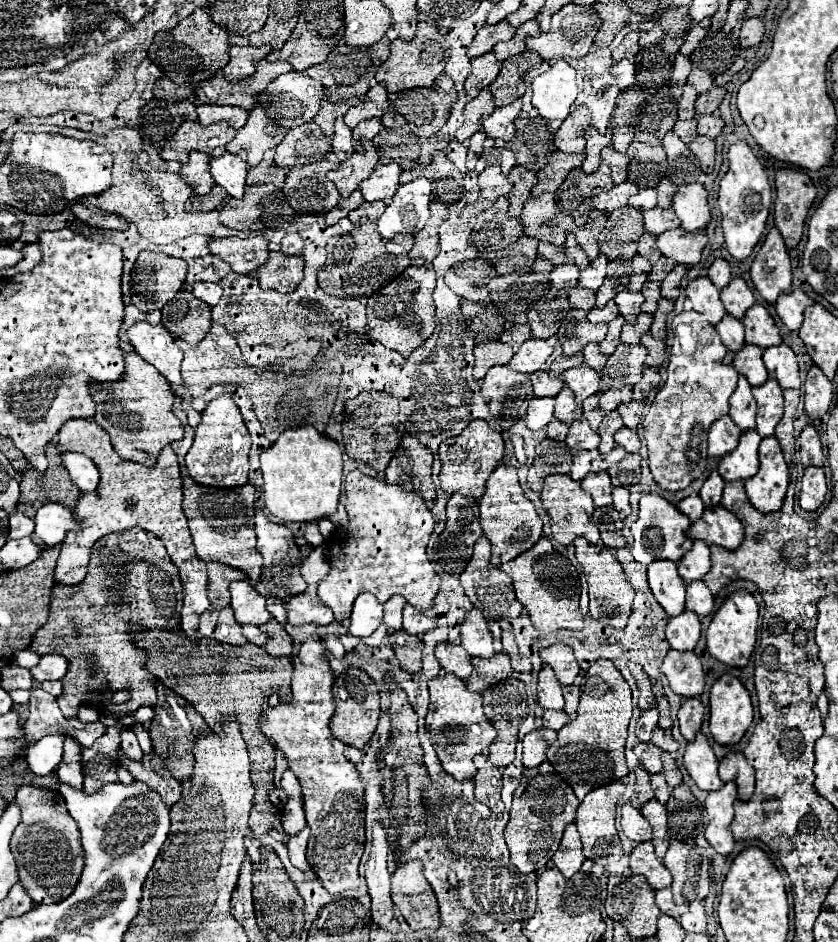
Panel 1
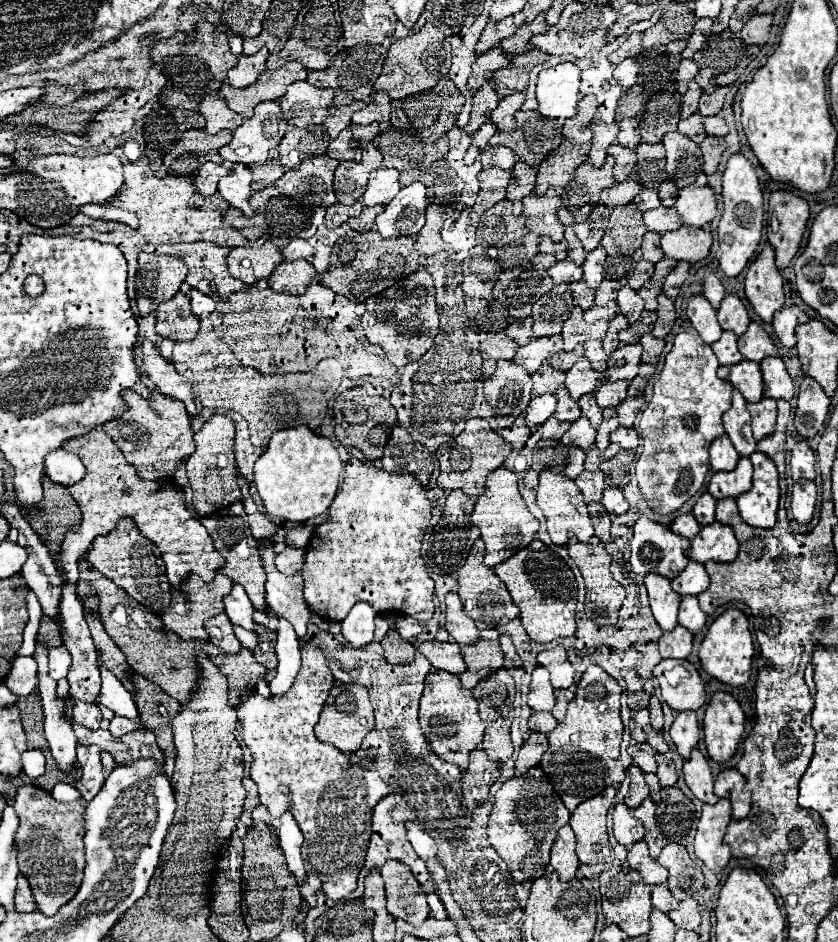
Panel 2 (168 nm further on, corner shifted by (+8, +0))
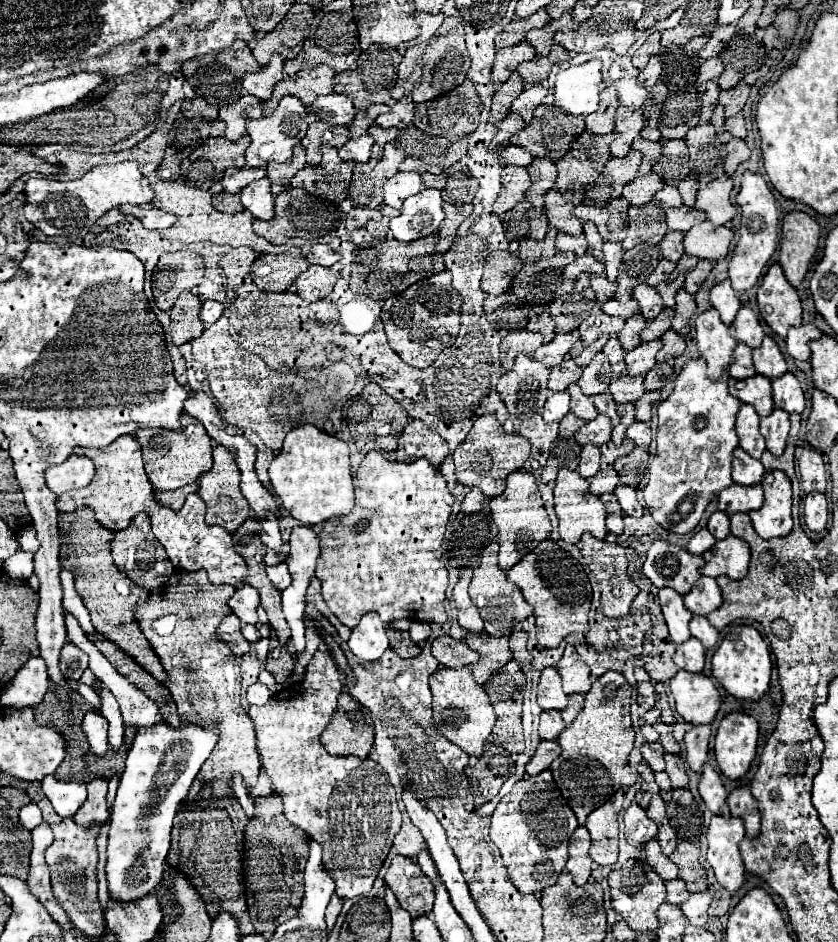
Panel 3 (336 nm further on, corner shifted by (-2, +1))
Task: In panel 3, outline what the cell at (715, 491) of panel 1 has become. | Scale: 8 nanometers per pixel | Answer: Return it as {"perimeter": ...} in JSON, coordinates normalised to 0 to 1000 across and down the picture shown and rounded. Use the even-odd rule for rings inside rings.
{"perimeter":[[[853,541],[853,544],[848,546],[846,554],[844,554],[844,563],[846,563],[856,573],[865,571],[865,569],[870,567],[870,548],[868,548],[865,544],[860,544],[860,541]]]}

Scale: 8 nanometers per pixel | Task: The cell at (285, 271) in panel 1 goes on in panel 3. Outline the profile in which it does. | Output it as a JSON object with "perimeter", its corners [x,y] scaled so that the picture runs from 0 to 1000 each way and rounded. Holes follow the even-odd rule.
{"perimeter":[[[369,282],[362,291],[357,291],[352,295],[352,306],[354,312],[369,321],[378,321],[383,316],[388,316],[400,299],[405,297],[405,289],[390,285],[390,282]]]}

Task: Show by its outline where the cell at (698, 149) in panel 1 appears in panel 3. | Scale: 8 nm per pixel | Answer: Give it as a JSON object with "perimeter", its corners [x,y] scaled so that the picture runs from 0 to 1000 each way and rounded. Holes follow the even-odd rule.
{"perimeter":[[[872,146],[868,153],[868,170],[865,170],[865,185],[875,187],[879,176],[894,168],[894,157],[884,146]]]}

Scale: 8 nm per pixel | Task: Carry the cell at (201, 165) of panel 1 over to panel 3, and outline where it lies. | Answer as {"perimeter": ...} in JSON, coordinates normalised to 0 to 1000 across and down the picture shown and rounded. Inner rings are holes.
{"perimeter":[[[271,178],[266,185],[266,202],[268,204],[285,204],[295,193],[309,191],[316,187],[316,178]]]}

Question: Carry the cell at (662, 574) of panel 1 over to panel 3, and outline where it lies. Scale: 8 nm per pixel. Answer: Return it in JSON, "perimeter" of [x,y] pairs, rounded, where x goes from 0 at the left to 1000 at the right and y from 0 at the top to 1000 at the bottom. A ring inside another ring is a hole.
{"perimeter":[[[789,624],[786,637],[789,637],[789,648],[791,648],[791,654],[798,665],[798,673],[803,677],[803,682],[813,684],[820,677],[825,677],[822,658],[827,652],[820,650],[815,635],[810,631],[805,631],[805,626],[801,626],[801,624]]]}

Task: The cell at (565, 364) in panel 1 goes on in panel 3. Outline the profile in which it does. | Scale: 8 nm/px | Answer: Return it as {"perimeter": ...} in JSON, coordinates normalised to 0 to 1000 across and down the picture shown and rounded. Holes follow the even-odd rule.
{"perimeter":[[[717,357],[715,361],[710,361],[710,363],[700,369],[696,369],[696,367],[686,367],[686,369],[681,372],[681,378],[684,378],[685,383],[691,389],[698,390],[698,386],[703,386],[705,380],[708,380],[712,374],[717,373],[720,365],[724,363],[724,359],[727,359],[727,357]]]}

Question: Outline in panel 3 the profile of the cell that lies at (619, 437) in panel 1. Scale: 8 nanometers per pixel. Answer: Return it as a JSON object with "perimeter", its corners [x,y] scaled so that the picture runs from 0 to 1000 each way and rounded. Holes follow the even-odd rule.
{"perimeter":[[[755,448],[748,454],[748,463],[758,469],[758,473],[774,473],[774,469],[777,469],[777,454],[770,448]]]}

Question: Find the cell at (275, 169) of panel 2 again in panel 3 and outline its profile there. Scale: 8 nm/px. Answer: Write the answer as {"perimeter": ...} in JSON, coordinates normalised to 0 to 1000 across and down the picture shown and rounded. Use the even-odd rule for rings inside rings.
{"perimeter":[[[352,155],[352,157],[350,157],[347,170],[342,170],[342,172],[338,172],[338,174],[321,172],[321,174],[319,174],[319,187],[321,187],[321,191],[323,191],[323,204],[326,204],[326,206],[338,204],[338,202],[345,197],[347,189],[354,185],[354,180],[359,180],[364,174],[366,174],[366,172],[364,172],[364,159],[362,159],[359,155]]]}

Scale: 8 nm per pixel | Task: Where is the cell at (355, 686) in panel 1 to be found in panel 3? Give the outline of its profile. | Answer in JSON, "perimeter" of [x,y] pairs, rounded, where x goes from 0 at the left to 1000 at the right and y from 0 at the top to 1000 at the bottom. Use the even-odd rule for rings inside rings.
{"perimeter":[[[414,735],[405,739],[402,758],[397,758],[395,766],[383,779],[383,790],[397,803],[428,803],[438,805],[445,792],[445,762],[443,756],[431,749]]]}

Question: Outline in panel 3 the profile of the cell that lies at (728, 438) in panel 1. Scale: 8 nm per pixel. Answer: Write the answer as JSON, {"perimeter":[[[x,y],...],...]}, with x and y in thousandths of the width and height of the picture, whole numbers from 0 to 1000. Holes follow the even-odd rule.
{"perimeter":[[[887,476],[875,480],[875,512],[879,514],[906,514],[911,510],[911,493],[896,486]]]}

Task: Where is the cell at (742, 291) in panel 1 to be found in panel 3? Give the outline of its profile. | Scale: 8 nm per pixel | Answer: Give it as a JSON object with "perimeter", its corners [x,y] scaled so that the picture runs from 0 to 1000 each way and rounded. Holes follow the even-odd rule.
{"perimeter":[[[894,325],[882,327],[882,331],[879,331],[879,335],[870,348],[872,348],[872,357],[877,357],[882,363],[889,363],[896,369],[906,367],[906,363],[913,357],[911,346],[906,344],[901,331]]]}

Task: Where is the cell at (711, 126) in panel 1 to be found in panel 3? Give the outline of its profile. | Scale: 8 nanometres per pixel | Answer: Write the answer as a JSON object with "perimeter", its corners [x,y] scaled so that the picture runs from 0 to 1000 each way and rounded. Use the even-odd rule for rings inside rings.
{"perimeter":[[[877,121],[877,123],[868,125],[868,127],[865,127],[865,136],[868,136],[875,144],[879,144],[879,146],[889,146],[889,142],[891,142],[889,130],[887,130],[887,123],[884,123],[884,121]]]}

